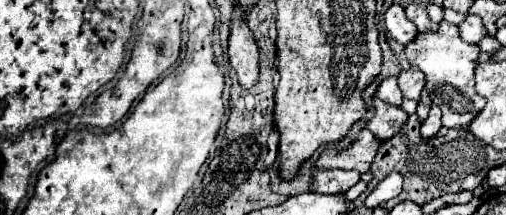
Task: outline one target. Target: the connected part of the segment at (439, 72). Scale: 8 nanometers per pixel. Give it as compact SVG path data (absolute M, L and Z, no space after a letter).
M442 22L438 32L418 34L414 42L406 46L408 62L426 74L426 90L430 92L430 100L436 106L442 106L444 126L448 128L466 128L486 106L486 98L482 98L474 88L474 66L478 64L480 46L462 42L458 34L458 26L450 22Z

